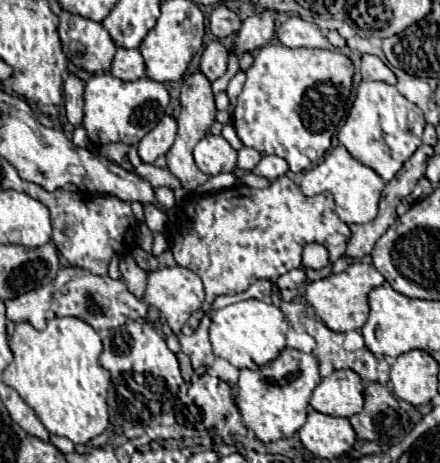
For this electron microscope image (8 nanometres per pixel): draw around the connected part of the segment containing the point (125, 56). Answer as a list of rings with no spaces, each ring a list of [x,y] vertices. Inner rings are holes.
[[[120,47],[112,59],[110,73],[122,81],[134,81],[146,75],[144,61],[138,49],[124,49]]]

